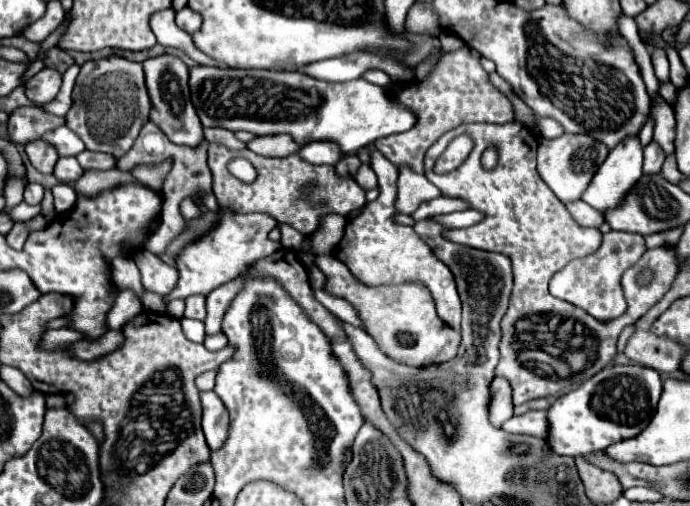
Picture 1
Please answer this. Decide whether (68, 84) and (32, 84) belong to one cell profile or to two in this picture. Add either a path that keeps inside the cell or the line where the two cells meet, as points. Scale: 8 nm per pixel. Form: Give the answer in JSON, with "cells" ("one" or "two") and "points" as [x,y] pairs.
{"cells":"two","points":[[40,107],[41,105],[51,102],[58,95],[58,92],[60,91],[63,82],[63,75]]}

